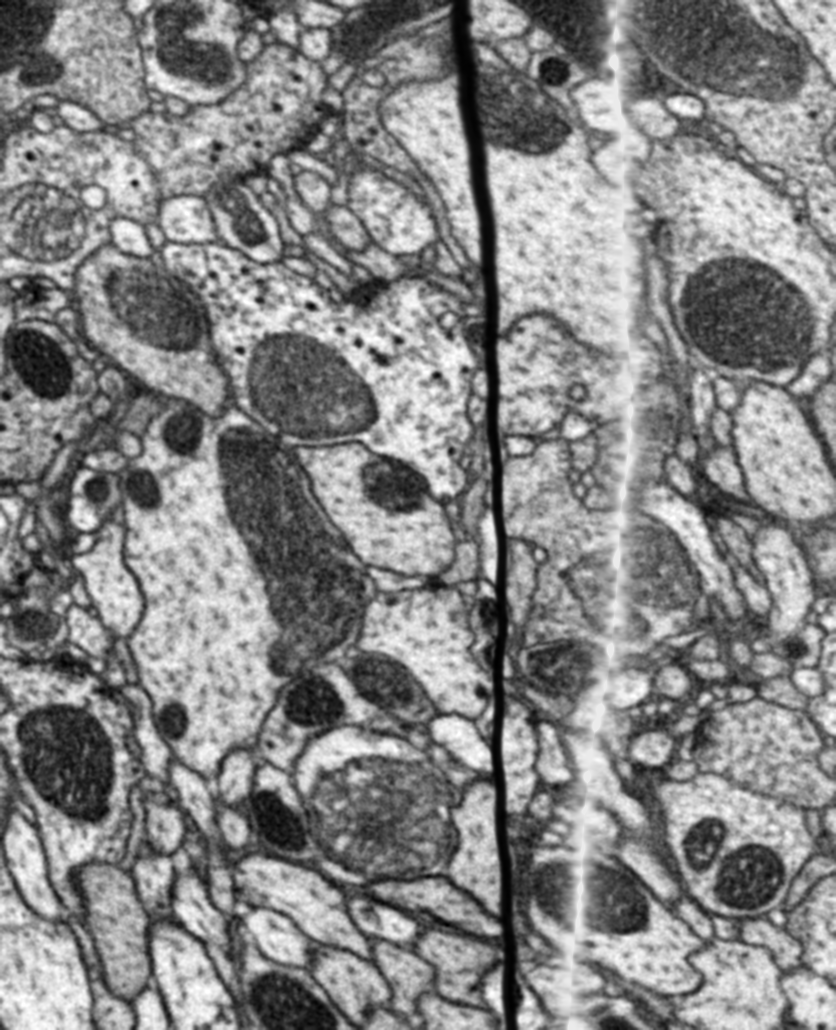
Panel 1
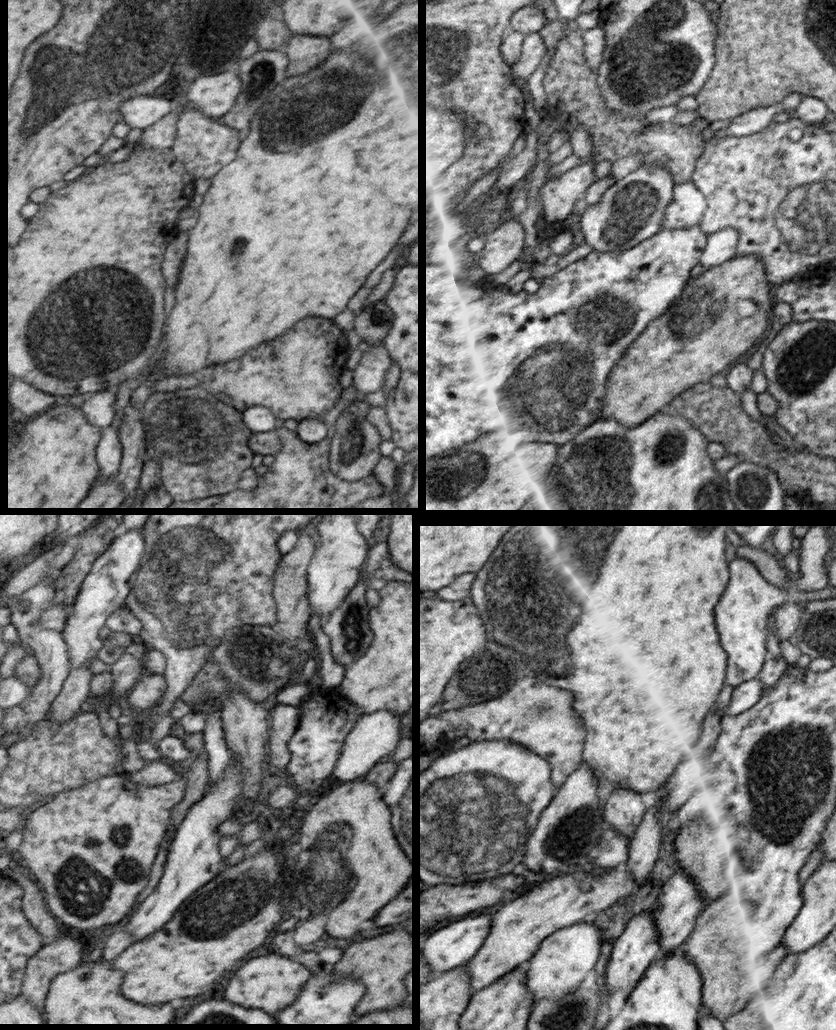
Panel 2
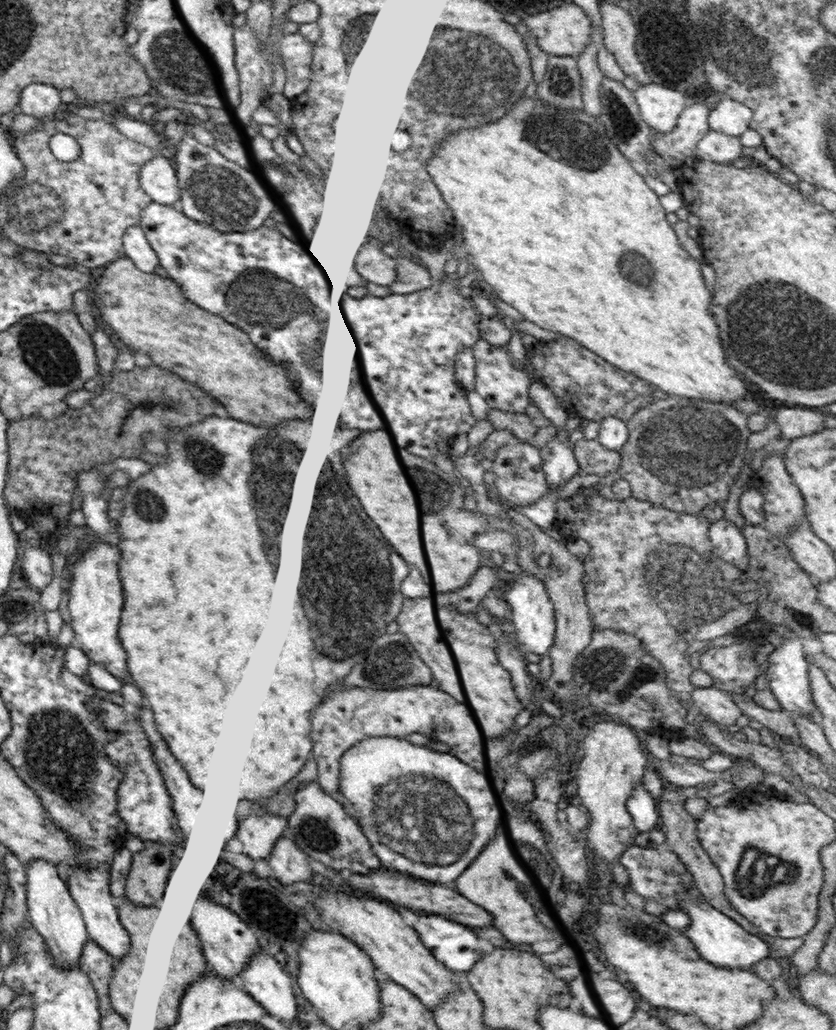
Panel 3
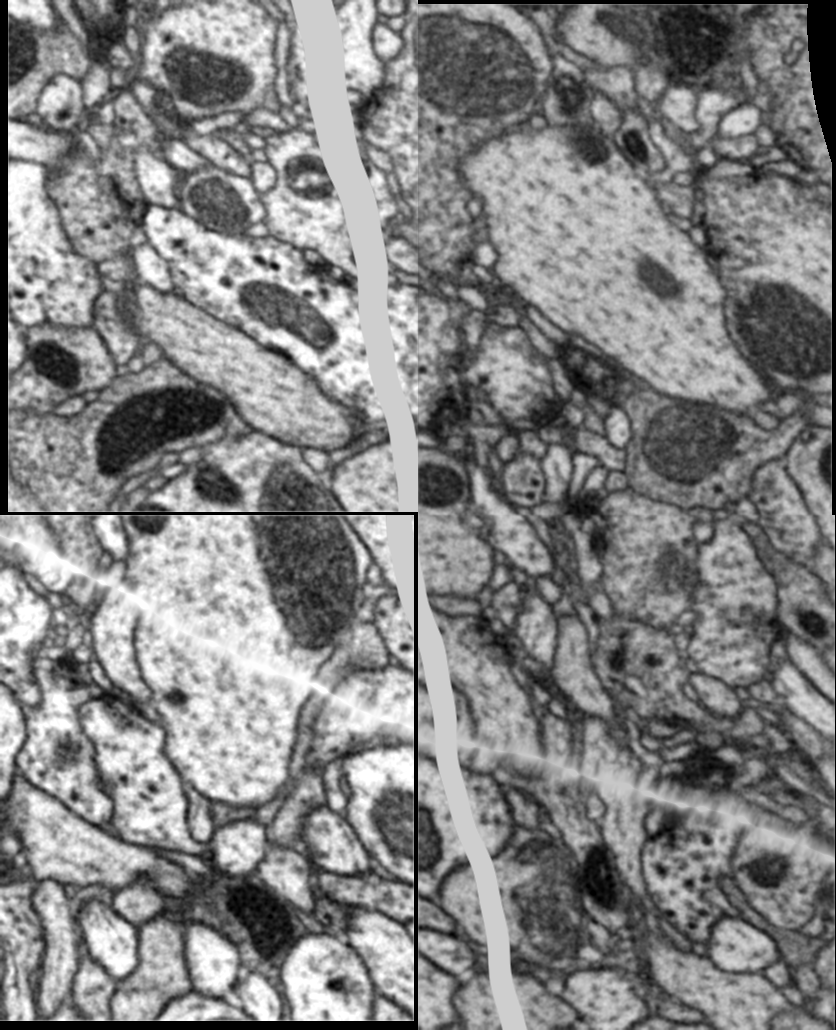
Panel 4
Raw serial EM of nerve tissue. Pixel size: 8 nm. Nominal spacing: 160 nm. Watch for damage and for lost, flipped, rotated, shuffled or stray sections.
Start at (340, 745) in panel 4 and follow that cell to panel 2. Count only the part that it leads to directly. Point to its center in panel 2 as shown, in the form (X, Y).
(541, 718)

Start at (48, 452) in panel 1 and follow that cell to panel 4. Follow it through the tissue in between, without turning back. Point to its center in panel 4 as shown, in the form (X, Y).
(61, 362)

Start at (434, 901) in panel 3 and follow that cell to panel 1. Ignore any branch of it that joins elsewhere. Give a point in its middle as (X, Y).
(441, 897)

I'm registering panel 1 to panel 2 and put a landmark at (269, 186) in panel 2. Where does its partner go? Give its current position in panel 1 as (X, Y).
(565, 200)

